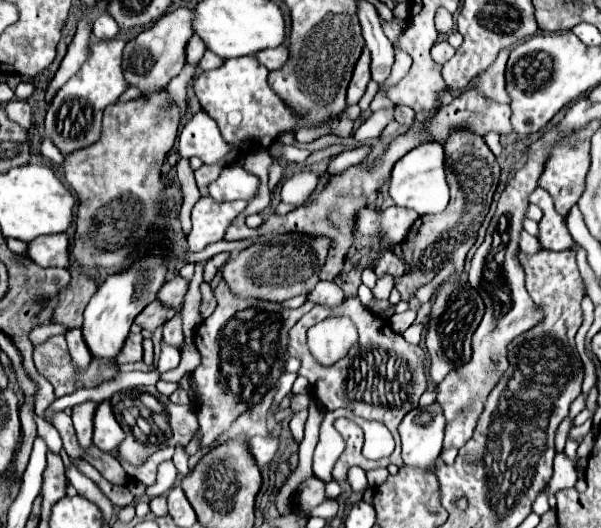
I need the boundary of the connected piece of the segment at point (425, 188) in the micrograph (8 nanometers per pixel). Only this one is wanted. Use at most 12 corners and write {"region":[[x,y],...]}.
{"region":[[418,145],[392,169],[390,197],[418,215],[448,205],[444,145]]}

